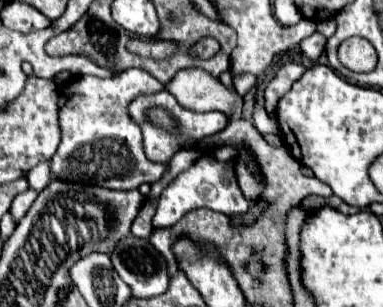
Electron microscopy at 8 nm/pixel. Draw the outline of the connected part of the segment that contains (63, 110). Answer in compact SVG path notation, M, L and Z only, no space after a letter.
M131 68L111 78L79 76L59 86L61 144L51 158L51 174L67 182L97 184L113 190L133 190L143 182L157 182L167 164L147 160L141 128L129 116L129 102L139 94L155 94L165 86L141 68Z

